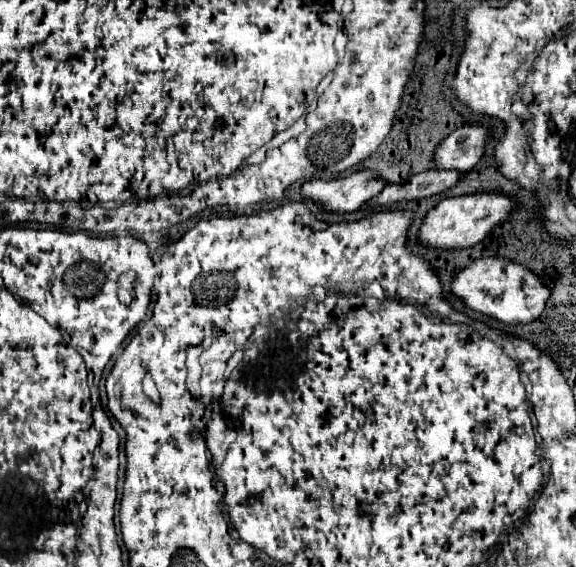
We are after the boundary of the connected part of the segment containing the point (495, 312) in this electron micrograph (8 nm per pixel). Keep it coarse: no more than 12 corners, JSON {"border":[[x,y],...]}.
{"border":[[479,258],[451,294],[517,326],[537,320],[551,292],[533,272]]}

